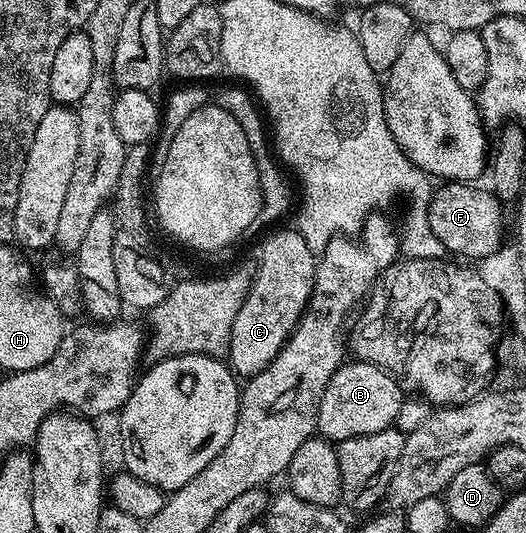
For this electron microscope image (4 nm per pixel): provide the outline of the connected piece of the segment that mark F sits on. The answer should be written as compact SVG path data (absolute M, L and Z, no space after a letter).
M446 182L438 186L429 197L427 221L431 225L431 233L443 241L446 252L450 256L462 255L465 259L480 261L495 254L501 246L505 235L505 211L501 208L502 200L492 190L485 191L481 185L472 182Z

